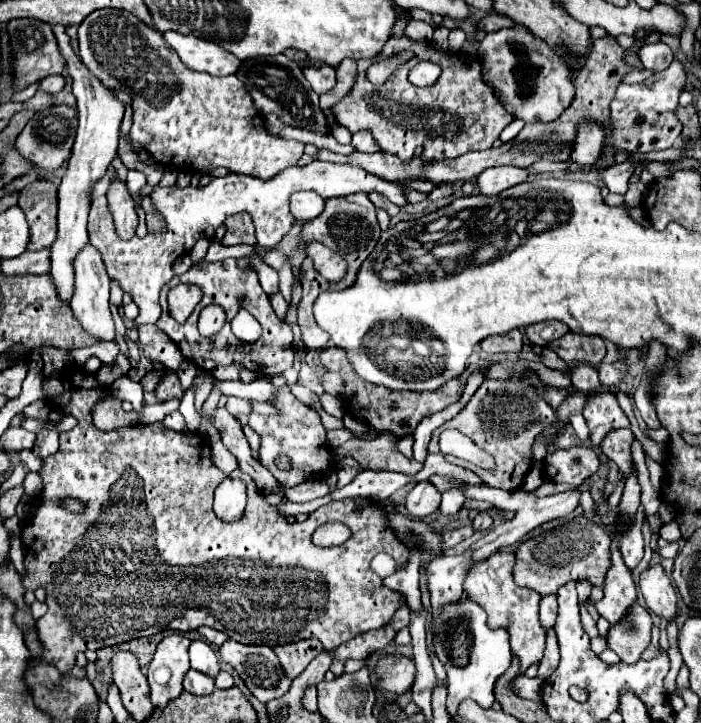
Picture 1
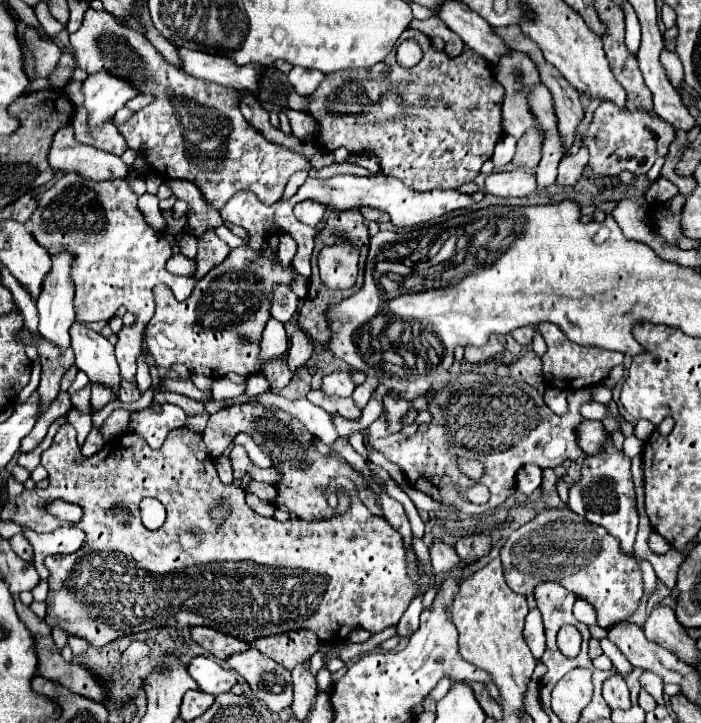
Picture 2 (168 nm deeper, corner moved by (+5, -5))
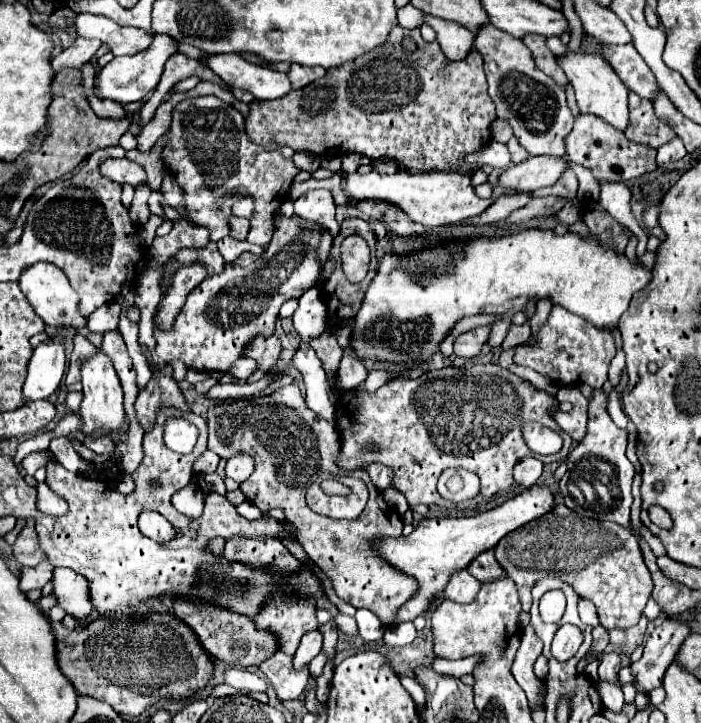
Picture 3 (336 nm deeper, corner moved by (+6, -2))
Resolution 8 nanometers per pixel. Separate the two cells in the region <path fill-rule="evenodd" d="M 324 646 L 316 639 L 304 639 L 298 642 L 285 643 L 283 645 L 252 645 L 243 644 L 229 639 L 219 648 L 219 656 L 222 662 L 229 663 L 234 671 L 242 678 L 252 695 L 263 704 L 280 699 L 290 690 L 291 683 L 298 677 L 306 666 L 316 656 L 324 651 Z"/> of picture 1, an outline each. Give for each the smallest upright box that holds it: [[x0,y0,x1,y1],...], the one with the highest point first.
[[271,638,325,679],[219,639,293,704]]

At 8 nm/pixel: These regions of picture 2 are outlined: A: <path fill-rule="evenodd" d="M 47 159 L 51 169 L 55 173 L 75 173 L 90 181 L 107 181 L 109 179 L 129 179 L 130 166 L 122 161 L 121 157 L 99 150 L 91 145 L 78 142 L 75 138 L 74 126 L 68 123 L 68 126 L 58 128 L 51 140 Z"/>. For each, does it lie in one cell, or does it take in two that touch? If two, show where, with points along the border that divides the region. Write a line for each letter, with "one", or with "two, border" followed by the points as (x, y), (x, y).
A: one

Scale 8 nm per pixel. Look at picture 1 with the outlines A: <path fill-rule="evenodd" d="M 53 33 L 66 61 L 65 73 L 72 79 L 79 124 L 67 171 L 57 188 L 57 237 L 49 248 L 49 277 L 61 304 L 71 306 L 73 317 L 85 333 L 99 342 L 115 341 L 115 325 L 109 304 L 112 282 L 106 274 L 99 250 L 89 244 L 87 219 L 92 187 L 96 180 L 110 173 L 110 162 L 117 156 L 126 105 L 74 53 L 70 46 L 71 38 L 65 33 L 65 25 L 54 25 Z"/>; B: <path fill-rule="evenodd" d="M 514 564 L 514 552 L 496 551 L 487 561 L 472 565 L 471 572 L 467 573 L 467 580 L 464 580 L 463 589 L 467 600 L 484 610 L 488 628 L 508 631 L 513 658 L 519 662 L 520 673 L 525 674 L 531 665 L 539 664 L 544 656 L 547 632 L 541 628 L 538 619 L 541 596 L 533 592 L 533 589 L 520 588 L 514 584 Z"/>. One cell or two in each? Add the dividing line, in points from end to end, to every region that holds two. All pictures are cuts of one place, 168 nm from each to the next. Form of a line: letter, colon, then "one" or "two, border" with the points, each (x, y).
A: two, border (88, 244), (79, 252), (74, 260), (74, 292), (69, 304)
B: one

